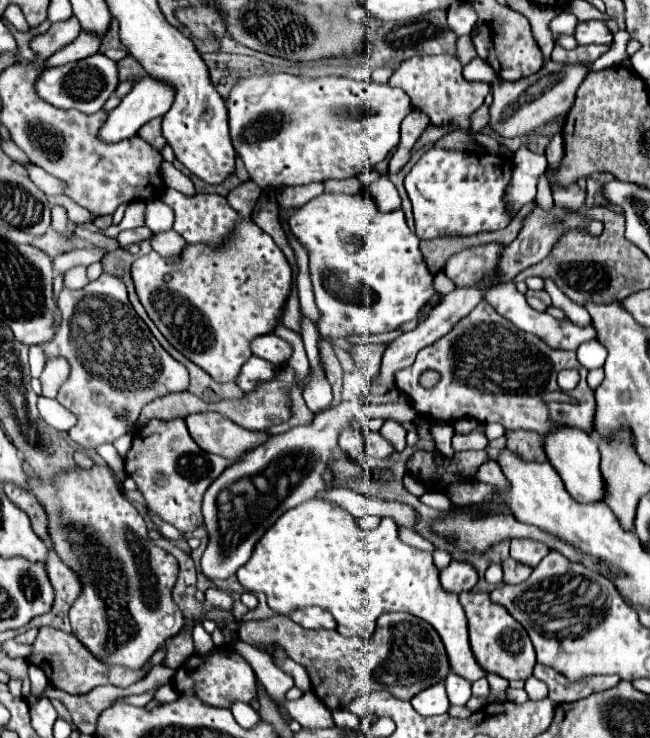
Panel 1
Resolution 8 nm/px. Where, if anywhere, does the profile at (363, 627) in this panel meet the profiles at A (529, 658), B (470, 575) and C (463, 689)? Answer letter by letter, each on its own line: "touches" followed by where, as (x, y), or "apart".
A: touches (468, 637)
B: touches (443, 588)
C: touches (461, 676)

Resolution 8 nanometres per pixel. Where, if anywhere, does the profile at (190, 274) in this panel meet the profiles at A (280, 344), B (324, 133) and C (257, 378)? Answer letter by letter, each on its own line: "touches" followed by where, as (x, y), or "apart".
A: touches (255, 338)
B: touches (257, 184)
C: touches (241, 368)

